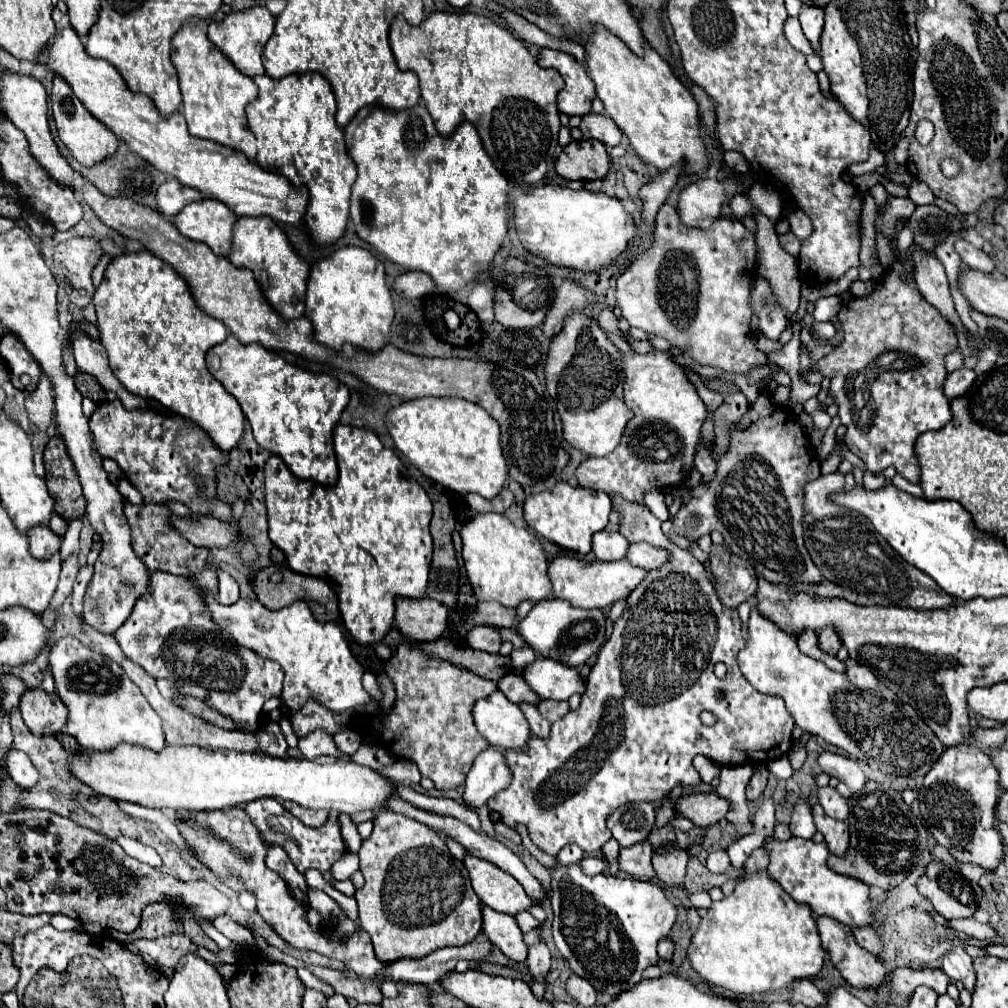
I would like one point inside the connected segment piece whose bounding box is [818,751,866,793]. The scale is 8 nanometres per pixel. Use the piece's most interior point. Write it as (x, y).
(847, 771)

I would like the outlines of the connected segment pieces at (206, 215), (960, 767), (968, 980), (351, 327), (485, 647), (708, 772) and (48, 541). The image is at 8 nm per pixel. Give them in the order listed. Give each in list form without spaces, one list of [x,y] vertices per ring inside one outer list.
[[[202,197],[188,203],[176,217],[176,229],[194,241],[206,243],[216,255],[228,257],[232,241],[232,225],[238,217],[220,201]]]
[[[976,745],[948,747],[936,765],[926,773],[920,787],[920,811],[934,839],[946,847],[958,861],[976,863],[994,871],[1004,857],[1002,837],[996,829],[994,807],[1000,795],[998,773],[992,761]]]
[[[954,947],[950,949],[944,959],[942,959],[942,971],[954,979],[954,981],[962,981],[964,987],[968,991],[972,991],[974,987],[974,967],[972,967],[972,957],[962,949],[962,947]]]
[[[340,247],[330,257],[316,261],[310,267],[306,287],[306,317],[312,319],[316,341],[340,349],[344,343],[378,351],[388,343],[394,305],[390,287],[386,285],[384,265],[362,247]]]
[[[474,627],[466,633],[466,643],[470,643],[472,649],[486,651],[486,653],[498,653],[500,649],[500,635],[492,627]]]
[[[704,755],[694,757],[694,767],[700,773],[702,781],[706,781],[706,783],[710,783],[714,777],[718,777],[718,767],[710,759],[706,759]]]
[[[36,527],[30,531],[30,553],[36,559],[50,559],[60,549],[60,539],[48,527]]]

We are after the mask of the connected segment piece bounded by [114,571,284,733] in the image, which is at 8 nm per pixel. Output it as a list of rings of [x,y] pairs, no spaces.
[[[164,571],[150,573],[150,591],[134,605],[132,615],[114,637],[126,657],[152,677],[176,683],[174,703],[178,707],[182,707],[186,695],[192,695],[228,717],[236,731],[256,731],[262,705],[272,697],[280,697],[280,685],[284,681],[280,665],[236,645],[228,629],[212,621],[212,613],[208,613],[204,595],[196,583],[182,575]]]

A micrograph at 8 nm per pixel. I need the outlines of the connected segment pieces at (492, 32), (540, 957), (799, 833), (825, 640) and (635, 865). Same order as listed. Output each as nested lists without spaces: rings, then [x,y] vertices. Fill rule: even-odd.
[[[434,11],[420,25],[410,25],[402,15],[396,15],[390,25],[390,47],[400,69],[418,73],[422,97],[438,133],[448,135],[462,121],[472,121],[484,149],[506,179],[528,185],[536,185],[544,179],[548,161],[554,159],[560,131],[556,95],[564,87],[564,79],[556,69],[542,69],[524,43],[506,27],[500,27],[492,17],[476,13]]]
[[[544,942],[528,947],[527,963],[531,975],[544,981],[551,965],[551,953]]]
[[[800,801],[794,809],[792,821],[790,821],[790,833],[802,839],[812,839],[812,835],[816,833],[816,825],[810,815],[810,805],[806,801]]]
[[[824,629],[824,633],[818,635],[818,649],[828,653],[830,657],[836,657],[836,653],[840,649],[840,639],[836,637],[836,633],[832,629]]]
[[[646,841],[636,843],[636,845],[632,845],[632,849],[620,849],[618,867],[620,867],[620,871],[624,871],[632,877],[650,879],[650,877],[654,877],[650,857],[652,857],[652,847]]]

